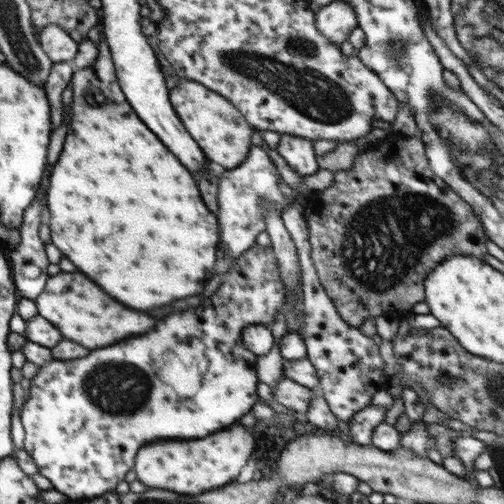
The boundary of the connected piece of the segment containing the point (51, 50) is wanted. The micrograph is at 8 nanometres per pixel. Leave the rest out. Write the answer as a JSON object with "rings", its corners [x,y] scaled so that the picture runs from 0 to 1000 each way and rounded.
{"rings":[[[95,50],[83,54],[75,77],[83,99],[107,123],[143,123],[157,97],[153,85],[121,52]]]}

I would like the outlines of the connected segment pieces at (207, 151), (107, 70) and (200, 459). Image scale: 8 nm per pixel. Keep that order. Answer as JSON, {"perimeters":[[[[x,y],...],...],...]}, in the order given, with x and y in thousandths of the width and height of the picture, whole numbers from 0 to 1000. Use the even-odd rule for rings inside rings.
{"perimeters":[[[[373,157],[359,159],[343,177],[335,177],[335,196],[361,246],[417,323],[446,337],[468,333],[488,317],[500,290],[500,266],[508,258],[460,202],[395,163]]],[[[198,67],[192,89],[198,115],[171,135],[149,137],[141,155],[139,258],[127,298],[99,345],[91,397],[103,480],[159,540],[183,548],[179,556],[238,603],[266,615],[298,615],[405,575],[405,563],[427,544],[435,437],[405,409],[377,341],[278,242],[236,169],[204,69]]],[[[472,837],[456,853],[440,853],[397,873],[298,877],[274,895],[264,933],[272,952],[298,970],[321,968],[353,980],[401,980],[409,972],[456,960],[476,940],[504,893],[500,861],[500,851]]]]}

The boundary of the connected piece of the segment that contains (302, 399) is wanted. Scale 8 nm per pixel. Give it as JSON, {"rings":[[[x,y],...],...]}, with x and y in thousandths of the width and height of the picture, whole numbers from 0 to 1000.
{"rings":[[[567,748],[558,750],[544,766],[544,794],[550,794],[560,806],[579,812],[585,819],[611,817],[617,808],[617,790],[625,776],[607,770]]]}

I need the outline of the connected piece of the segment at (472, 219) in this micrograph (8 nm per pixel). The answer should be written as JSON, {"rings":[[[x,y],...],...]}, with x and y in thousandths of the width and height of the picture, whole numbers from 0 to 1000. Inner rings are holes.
{"rings":[[[829,256],[817,272],[800,268],[772,270],[770,284],[742,290],[742,298],[718,298],[704,312],[698,335],[683,341],[663,341],[663,355],[655,361],[655,371],[615,387],[611,397],[605,399],[605,431],[611,438],[621,528],[629,536],[637,565],[659,593],[675,627],[698,651],[714,651],[724,643],[726,635],[760,625],[762,619],[774,619],[774,615],[792,615],[800,621],[815,619],[827,599],[843,597],[841,558],[847,546],[869,530],[869,520],[877,522],[877,518],[893,512],[897,504],[937,508],[958,516],[960,506],[968,500],[968,494],[964,494],[964,460],[956,444],[952,444],[948,429],[937,421],[933,405],[925,405],[913,395],[913,389],[907,389],[871,349],[857,341],[843,304],[843,286],[835,264],[835,258]]]}

